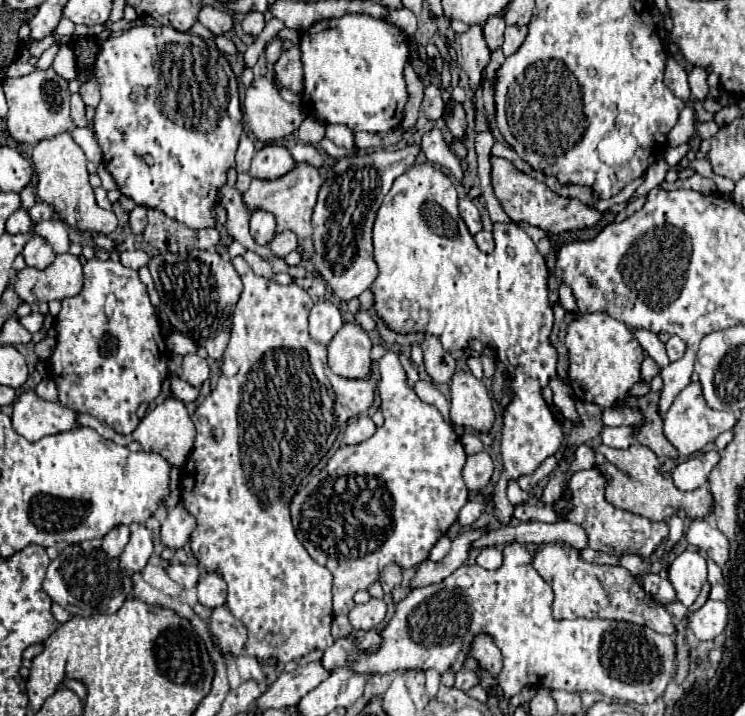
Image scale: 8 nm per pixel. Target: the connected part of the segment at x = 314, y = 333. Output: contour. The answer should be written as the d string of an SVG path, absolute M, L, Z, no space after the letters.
M324 299L312 307L312 311L310 311L310 337L316 343L328 345L342 325L344 323L342 323L340 311L332 301Z

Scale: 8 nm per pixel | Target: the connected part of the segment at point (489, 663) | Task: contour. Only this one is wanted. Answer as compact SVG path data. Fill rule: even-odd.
M478 635L472 641L472 657L474 661L486 669L494 679L498 679L498 673L502 671L502 653L488 635Z

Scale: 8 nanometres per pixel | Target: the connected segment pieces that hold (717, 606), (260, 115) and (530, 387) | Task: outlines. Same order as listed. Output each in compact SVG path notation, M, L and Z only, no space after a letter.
M708 599L698 611L688 611L680 601L672 601L666 605L666 609L676 619L686 619L688 627L700 641L714 641L726 627L728 609L724 601Z
M256 77L254 83L248 87L246 97L244 97L244 117L246 117L246 123L248 123L250 131L254 133L254 137L256 137L260 143L264 143L264 145L288 137L288 135L294 133L294 131L300 127L300 123L304 121L300 105L286 103L286 101L280 97L280 89L276 87L276 83L270 81L270 79L266 79L266 77Z
M414 163L402 173L388 195L384 197L380 211L374 221L373 257L380 269L374 285L374 309L382 321L394 333L428 333L436 335L442 341L446 351L464 349L472 339L478 339L484 347L490 347L498 353L498 359L504 363L506 373L512 383L512 401L504 409L504 429L502 429L502 461L504 471L498 481L498 489L492 495L494 513L500 523L512 519L514 505L506 499L508 479L518 479L520 475L534 473L536 467L562 445L562 427L554 413L542 397L542 389L552 377L556 377L558 351L550 343L550 333L554 325L552 305L548 301L548 269L544 257L538 253L534 241L514 223L496 223L494 225L494 253L482 253L466 229L464 221L458 215L458 195L456 187L440 169L432 163Z

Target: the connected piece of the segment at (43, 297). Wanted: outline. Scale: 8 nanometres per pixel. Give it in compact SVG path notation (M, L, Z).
M64 253L56 255L56 261L40 271L34 267L24 267L18 271L14 281L14 291L20 301L36 303L36 301L52 301L74 297L82 289L82 265L78 257Z

